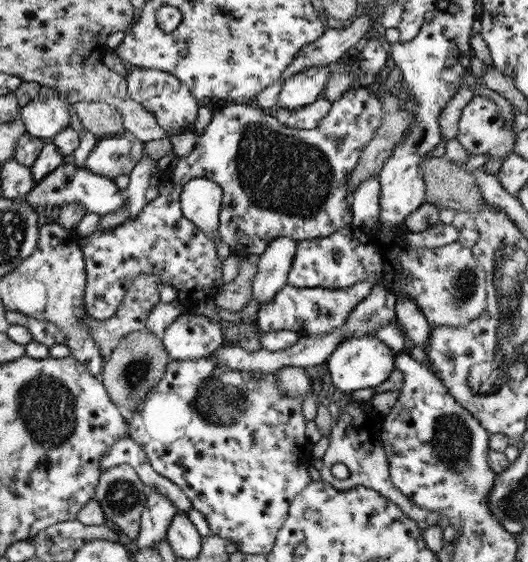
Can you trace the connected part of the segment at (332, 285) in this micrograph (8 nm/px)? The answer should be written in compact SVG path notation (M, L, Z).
M404 223L392 230L377 228L373 233L349 226L325 238L301 241L287 284L305 289L336 289L374 280L373 286L392 288L395 294L400 292L404 298L416 302L432 327L462 329L472 320L480 319L487 306L486 274L471 248L458 241L438 248L416 247L407 240L410 234Z

